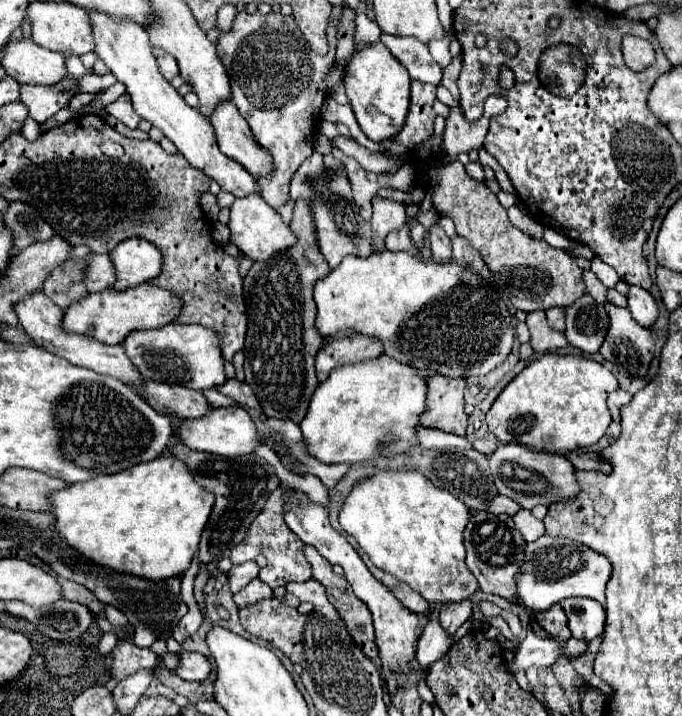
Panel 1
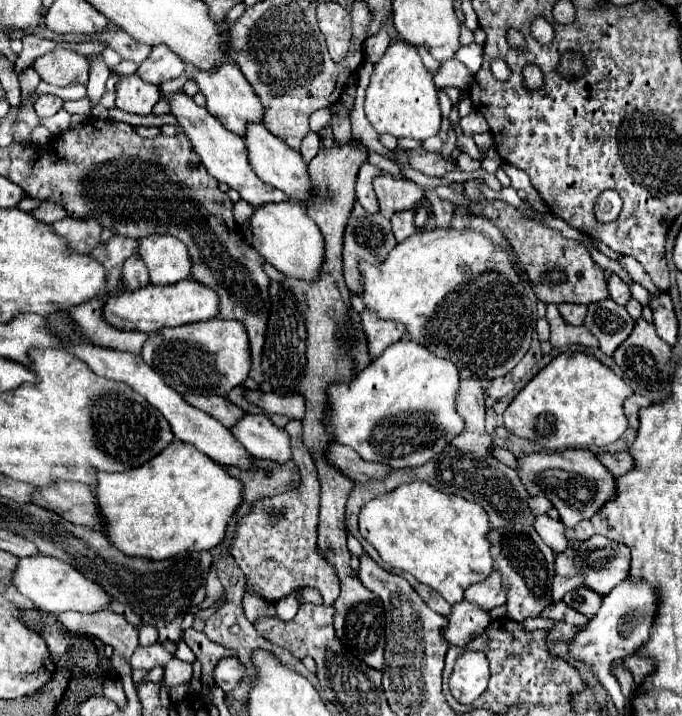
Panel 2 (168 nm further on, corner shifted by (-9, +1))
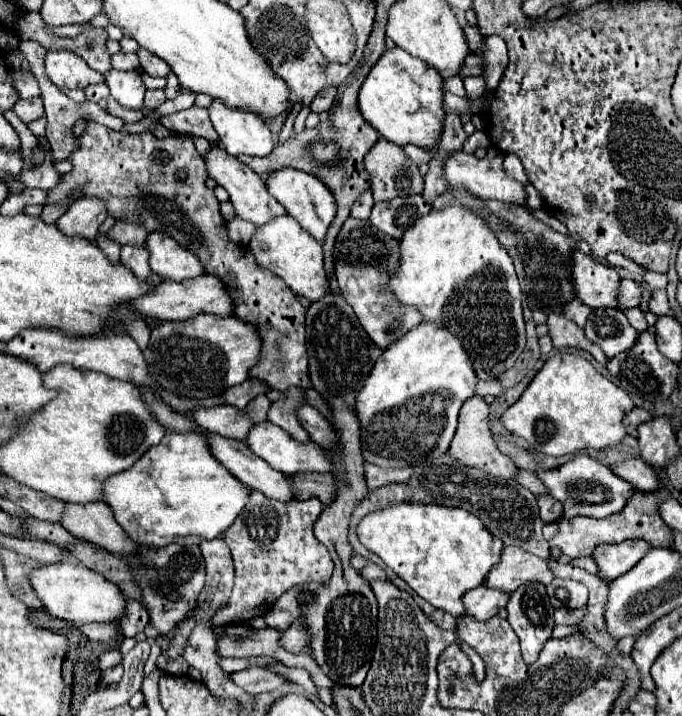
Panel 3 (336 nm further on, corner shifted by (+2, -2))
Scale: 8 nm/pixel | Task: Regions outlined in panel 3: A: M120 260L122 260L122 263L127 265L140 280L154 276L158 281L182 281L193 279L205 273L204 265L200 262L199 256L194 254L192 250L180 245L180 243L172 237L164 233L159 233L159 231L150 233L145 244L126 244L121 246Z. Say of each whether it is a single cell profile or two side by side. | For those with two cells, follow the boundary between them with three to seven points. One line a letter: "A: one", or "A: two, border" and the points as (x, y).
A: two, border (145, 244), (149, 254), (148, 263), (153, 275)

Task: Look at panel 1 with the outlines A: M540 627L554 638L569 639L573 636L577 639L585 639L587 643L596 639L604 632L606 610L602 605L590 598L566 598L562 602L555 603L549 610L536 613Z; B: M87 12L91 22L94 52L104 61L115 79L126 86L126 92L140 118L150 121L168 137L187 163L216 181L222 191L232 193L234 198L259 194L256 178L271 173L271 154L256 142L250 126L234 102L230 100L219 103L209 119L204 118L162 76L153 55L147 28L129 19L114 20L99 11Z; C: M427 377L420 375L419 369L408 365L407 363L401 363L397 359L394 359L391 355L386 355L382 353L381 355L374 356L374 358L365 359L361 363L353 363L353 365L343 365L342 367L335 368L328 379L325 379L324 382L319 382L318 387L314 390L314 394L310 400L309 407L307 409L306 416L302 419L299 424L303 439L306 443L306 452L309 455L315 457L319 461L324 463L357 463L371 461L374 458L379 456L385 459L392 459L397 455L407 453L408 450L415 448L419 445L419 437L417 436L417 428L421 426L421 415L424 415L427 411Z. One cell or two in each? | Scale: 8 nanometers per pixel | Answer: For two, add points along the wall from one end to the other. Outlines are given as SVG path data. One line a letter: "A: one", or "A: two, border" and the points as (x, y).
A: two, border (559, 603), (566, 617), (571, 635)
B: two, border (208, 119), (208, 122), (213, 127), (217, 146), (226, 155), (239, 162), (255, 178)
C: one

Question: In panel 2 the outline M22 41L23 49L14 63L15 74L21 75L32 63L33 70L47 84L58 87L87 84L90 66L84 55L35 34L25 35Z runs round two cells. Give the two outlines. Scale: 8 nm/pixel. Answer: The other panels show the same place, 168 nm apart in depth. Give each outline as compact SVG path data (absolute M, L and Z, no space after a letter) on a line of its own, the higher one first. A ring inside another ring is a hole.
M27 34L22 40L23 49L18 54L19 58L14 63L14 72L21 75L26 68L31 67L31 63L39 56L47 54L47 52L58 48L59 44L47 38L40 38L35 34Z
M59 46L33 61L33 70L43 82L65 87L72 84L87 84L90 66L86 57Z

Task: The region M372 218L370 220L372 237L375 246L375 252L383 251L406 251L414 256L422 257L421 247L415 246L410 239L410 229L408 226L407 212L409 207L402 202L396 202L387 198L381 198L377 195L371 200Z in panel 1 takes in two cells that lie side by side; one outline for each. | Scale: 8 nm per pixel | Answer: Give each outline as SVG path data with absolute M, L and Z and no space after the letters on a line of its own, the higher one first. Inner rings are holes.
M377 195L371 200L372 218L370 220L375 252L385 249L385 240L390 231L395 231L408 225L407 212L409 207L402 202L396 202Z
M408 225L390 231L385 240L385 249L388 249L388 251L406 251L414 256L422 257L422 249L415 246L412 239L410 239L410 232Z

